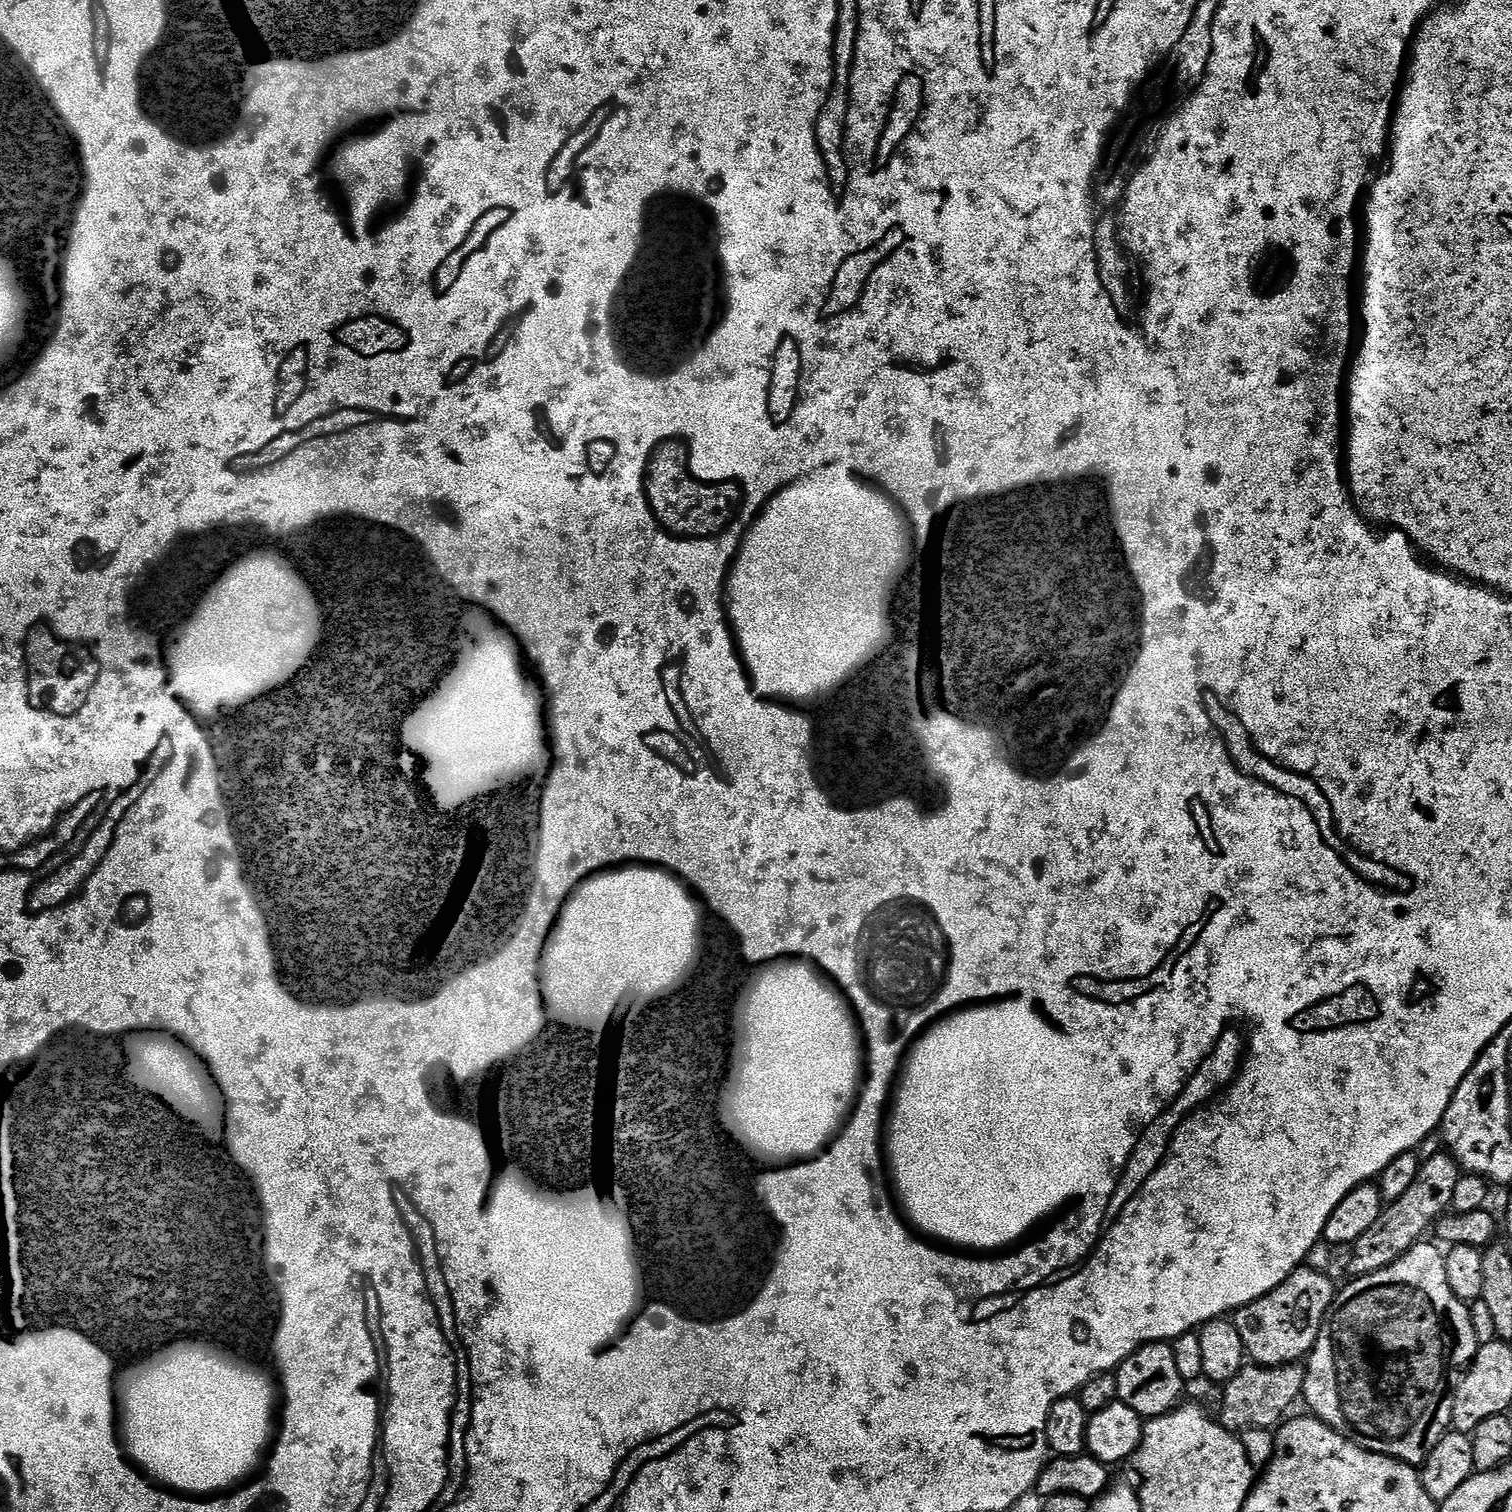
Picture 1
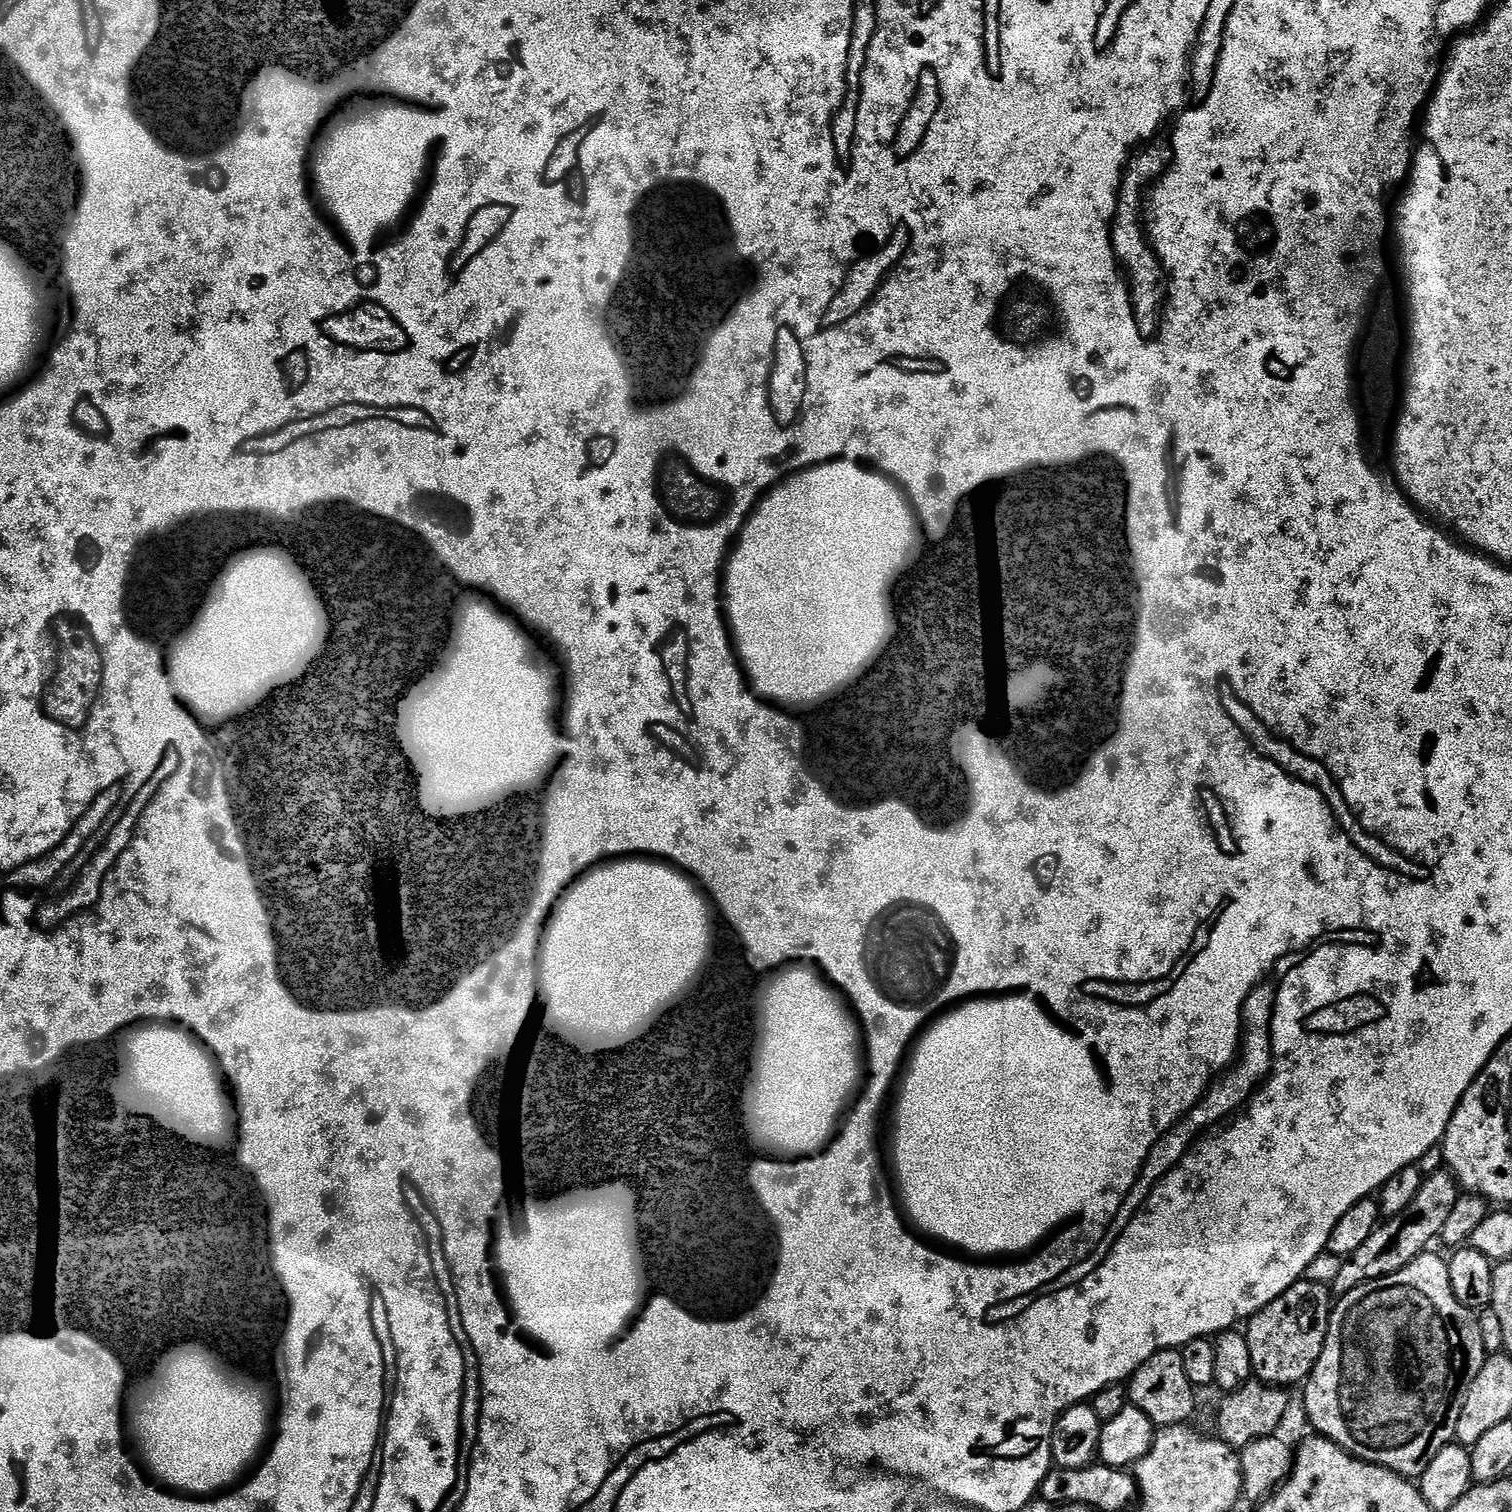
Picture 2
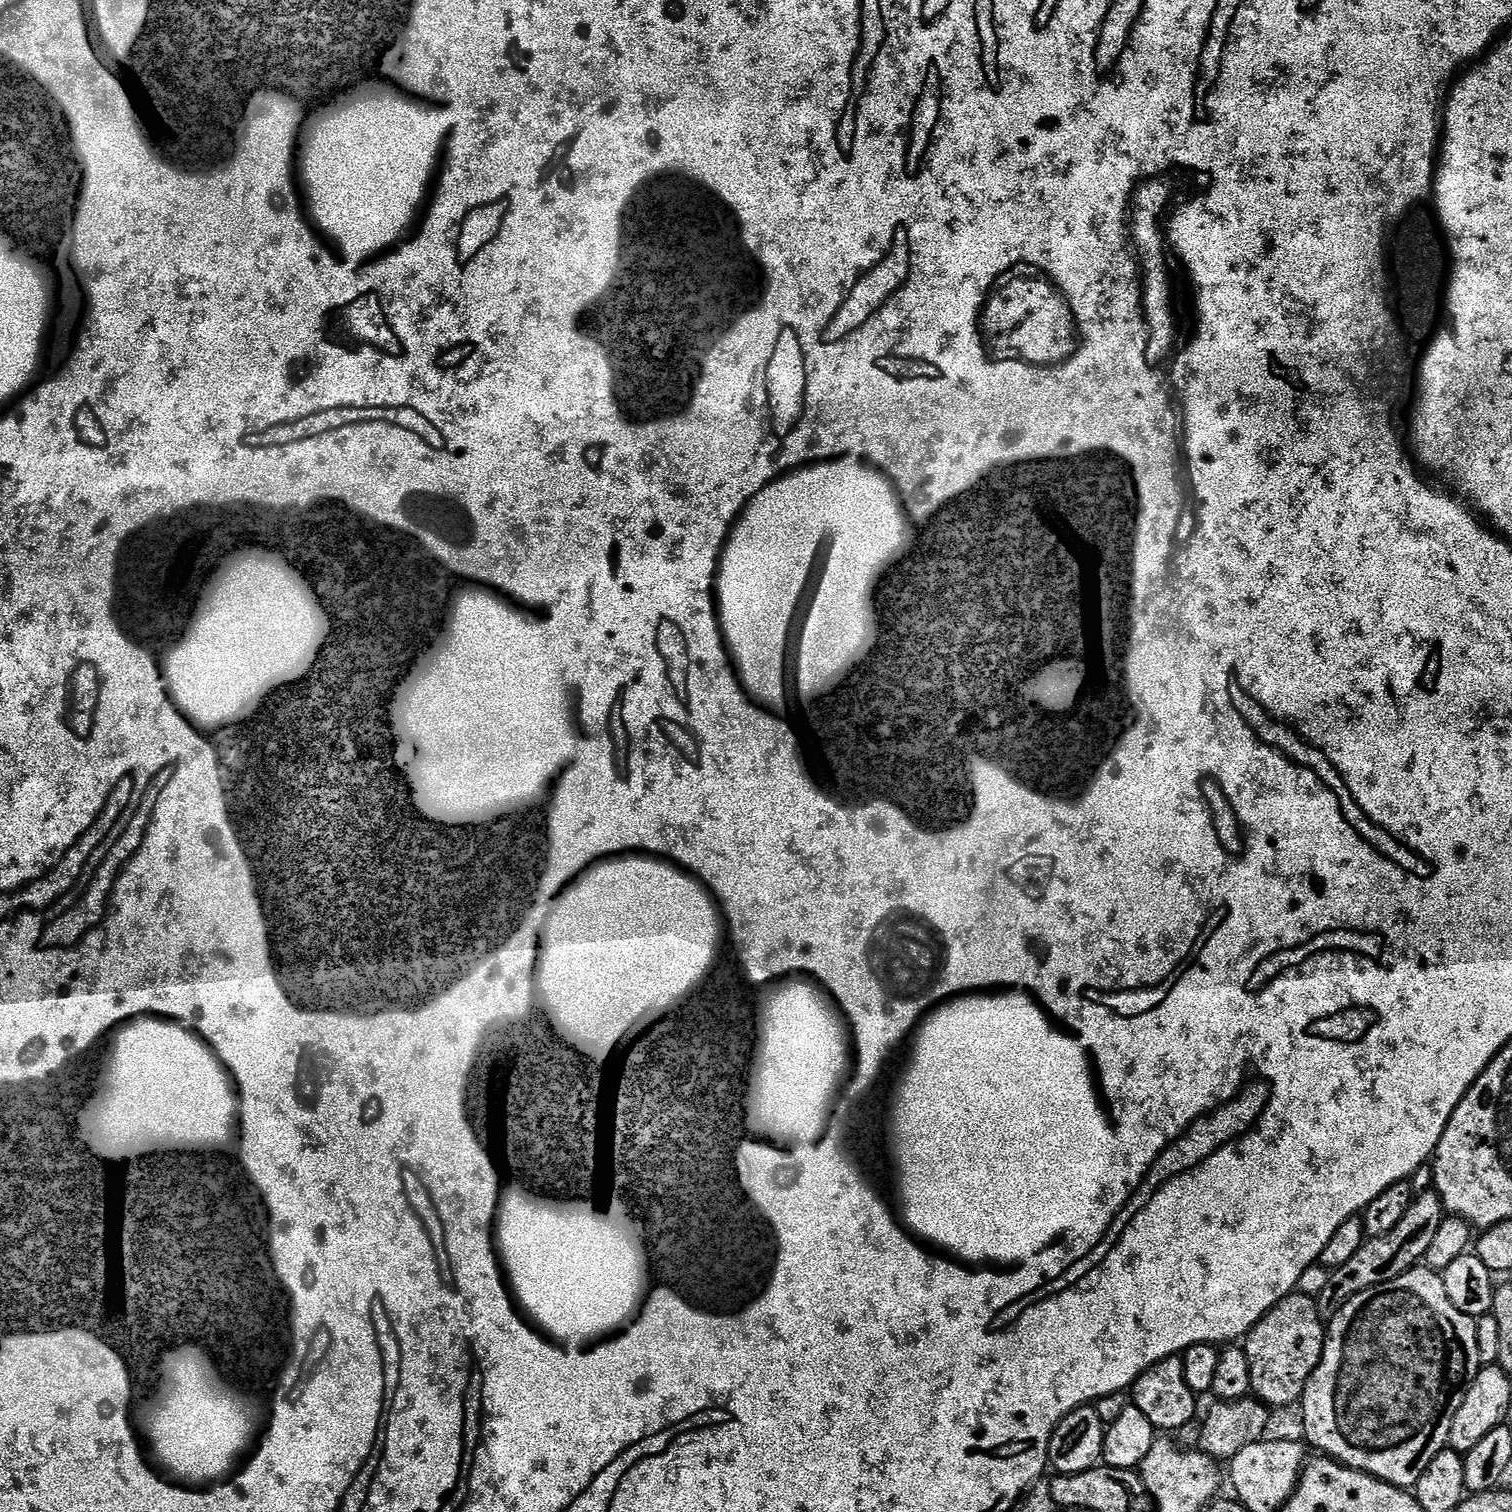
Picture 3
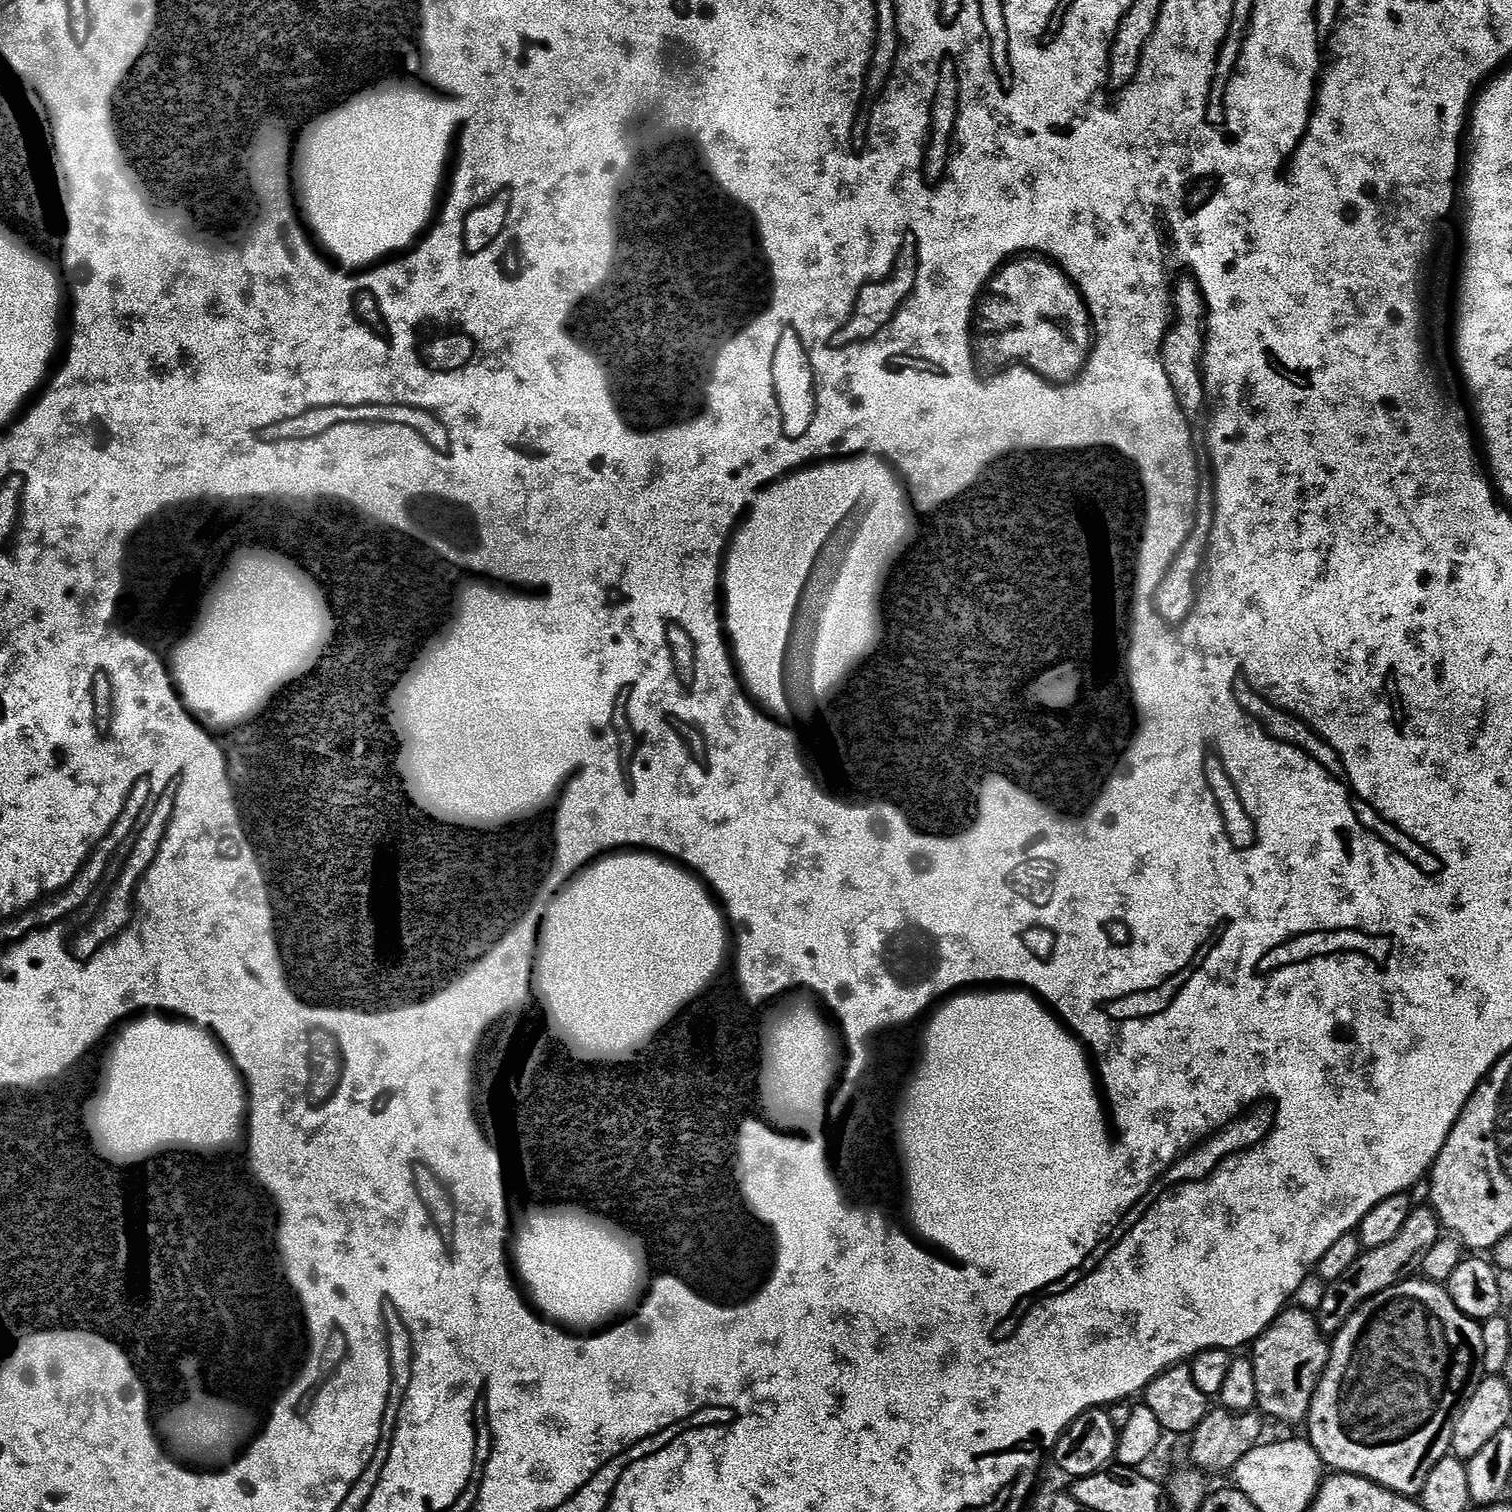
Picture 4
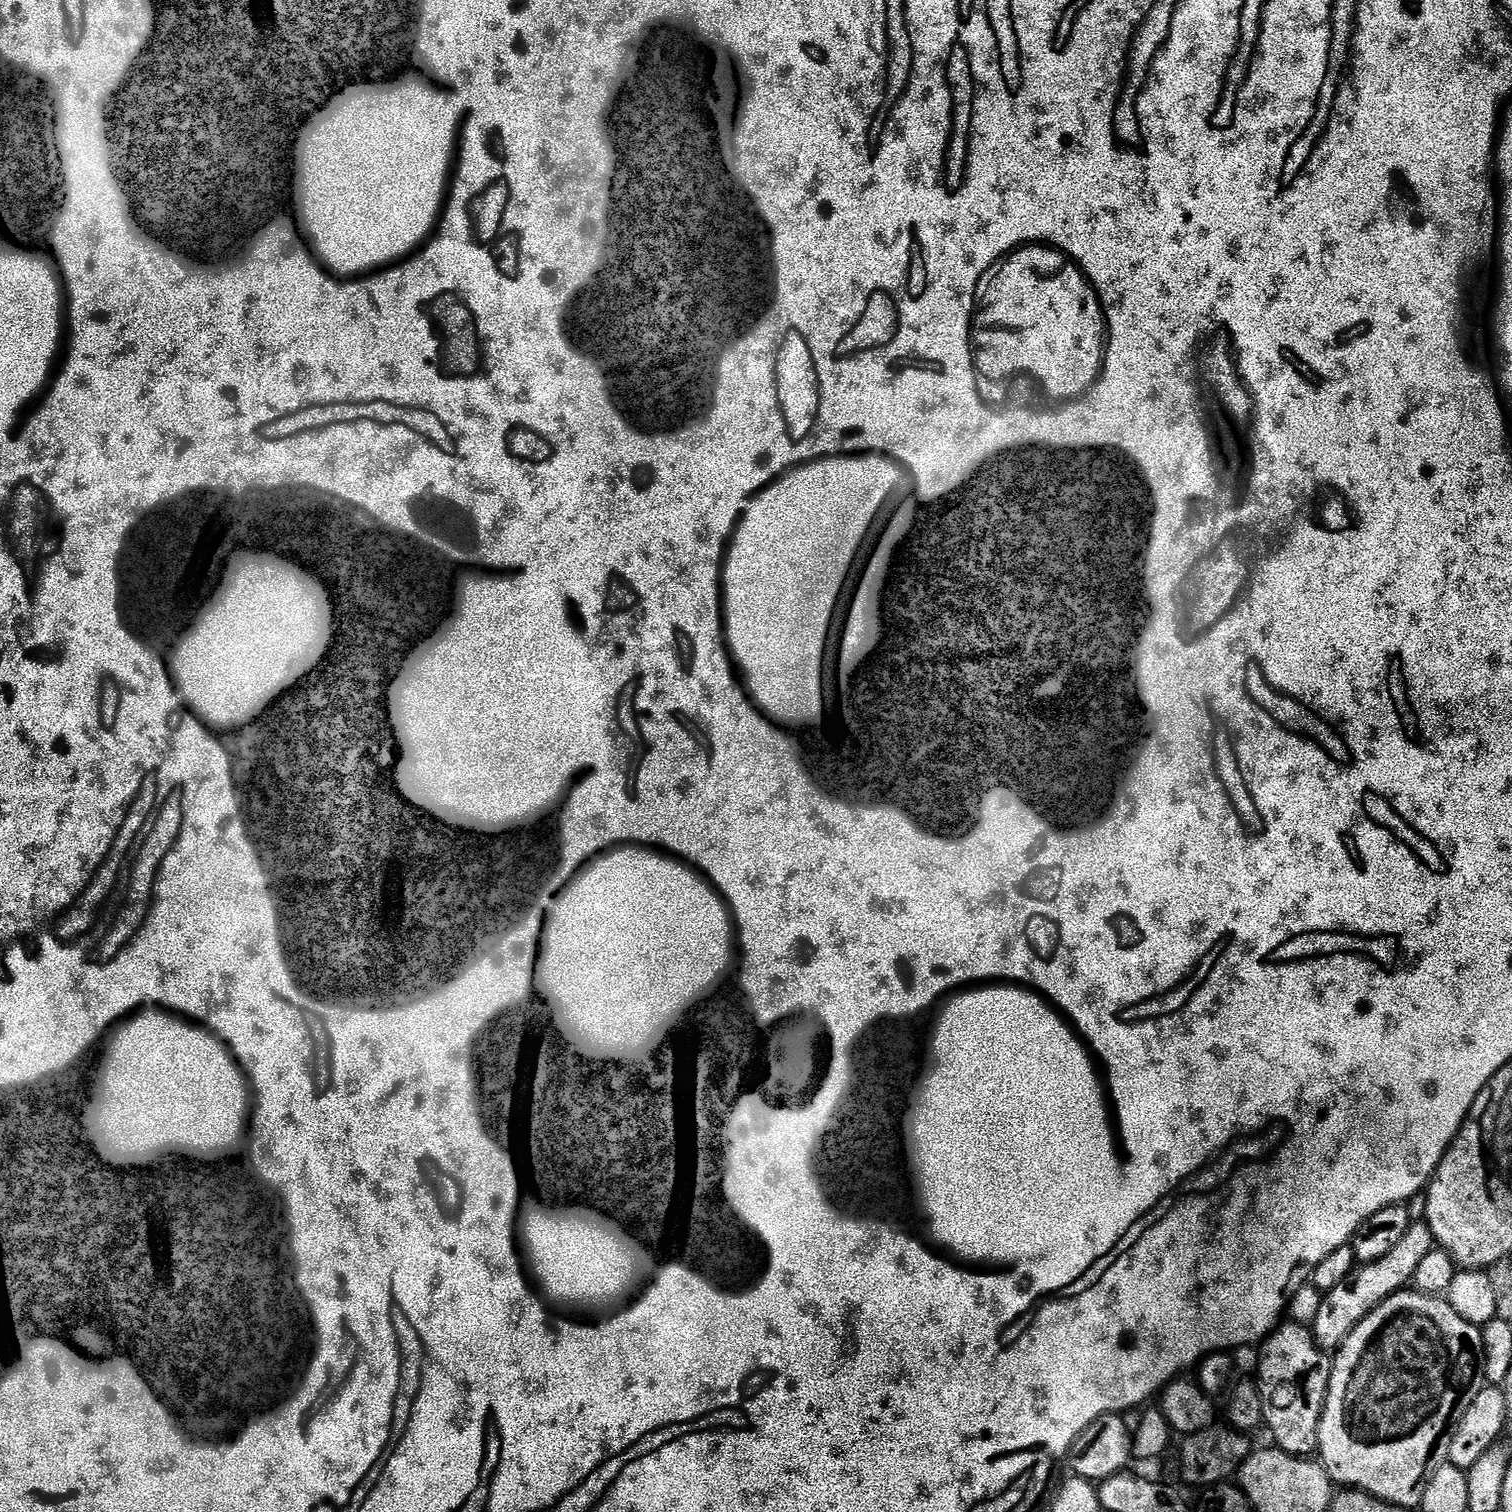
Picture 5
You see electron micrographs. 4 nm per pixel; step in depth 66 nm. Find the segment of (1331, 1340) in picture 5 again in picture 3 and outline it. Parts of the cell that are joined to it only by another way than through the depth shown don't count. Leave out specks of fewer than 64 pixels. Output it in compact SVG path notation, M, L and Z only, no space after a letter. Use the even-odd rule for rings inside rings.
M1435 1190L1421 1191L1394 1230L1369 1239L1360 1247L1358 1254L1350 1258L1350 1262L1333 1271L1330 1284L1318 1297L1319 1303L1325 1309L1335 1310L1354 1298L1354 1294L1362 1294L1362 1290L1390 1282L1417 1267L1423 1261L1426 1250L1430 1250L1430 1242L1434 1242L1438 1226L1442 1226L1445 1215L1440 1193Z

